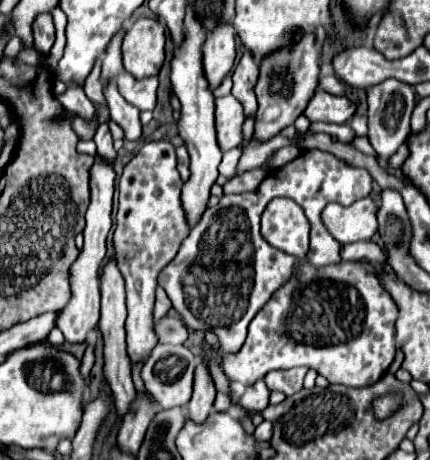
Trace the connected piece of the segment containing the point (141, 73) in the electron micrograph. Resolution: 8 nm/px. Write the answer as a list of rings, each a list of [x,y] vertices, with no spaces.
[[[138,19],[122,41],[124,69],[136,79],[158,75],[164,63],[166,25],[162,19]]]

